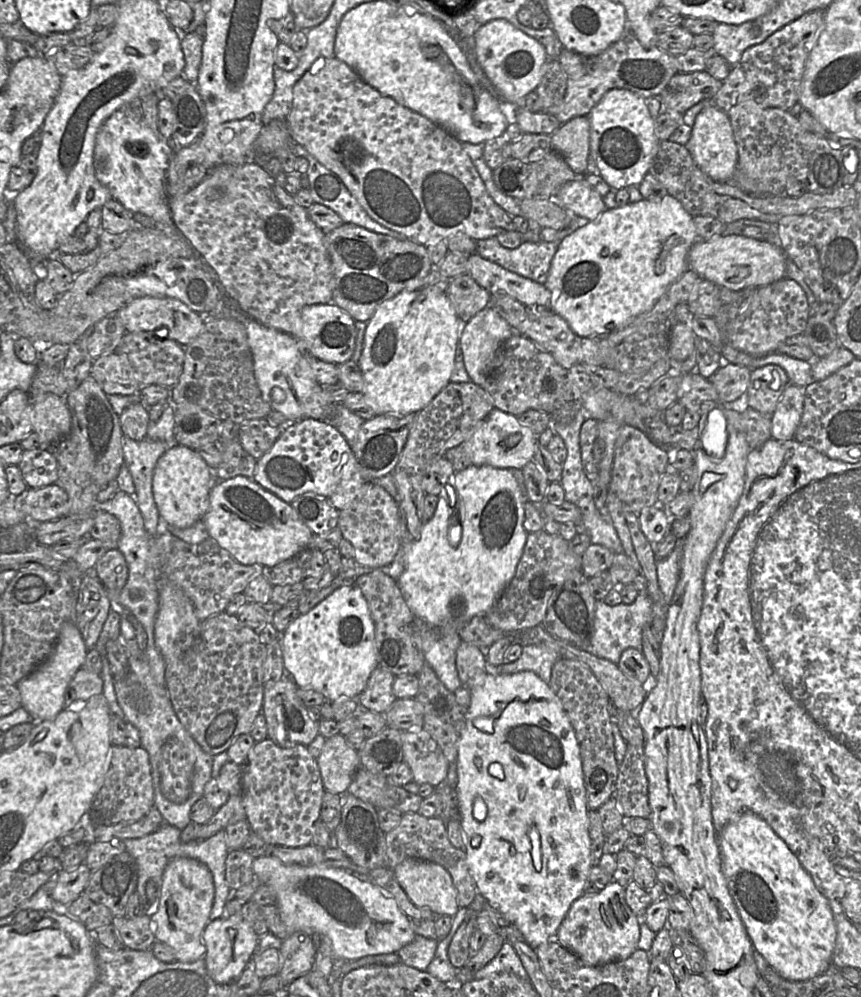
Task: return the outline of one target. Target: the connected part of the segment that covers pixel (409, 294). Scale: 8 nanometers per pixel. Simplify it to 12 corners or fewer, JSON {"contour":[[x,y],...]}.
{"contour":[[446,292],[382,302],[357,362],[375,415],[425,408],[450,383]]}

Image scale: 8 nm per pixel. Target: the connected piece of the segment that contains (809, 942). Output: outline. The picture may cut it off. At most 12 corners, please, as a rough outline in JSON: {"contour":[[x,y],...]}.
{"contour":[[754,812],[717,837],[754,950],[785,980],[832,966],[832,907]]}

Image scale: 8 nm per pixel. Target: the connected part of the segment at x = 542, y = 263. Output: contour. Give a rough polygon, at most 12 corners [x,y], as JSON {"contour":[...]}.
{"contour":[[491,237],[475,253],[545,284],[560,242],[507,249]]}

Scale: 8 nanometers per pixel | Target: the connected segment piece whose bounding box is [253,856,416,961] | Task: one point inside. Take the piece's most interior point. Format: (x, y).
(360, 919)

